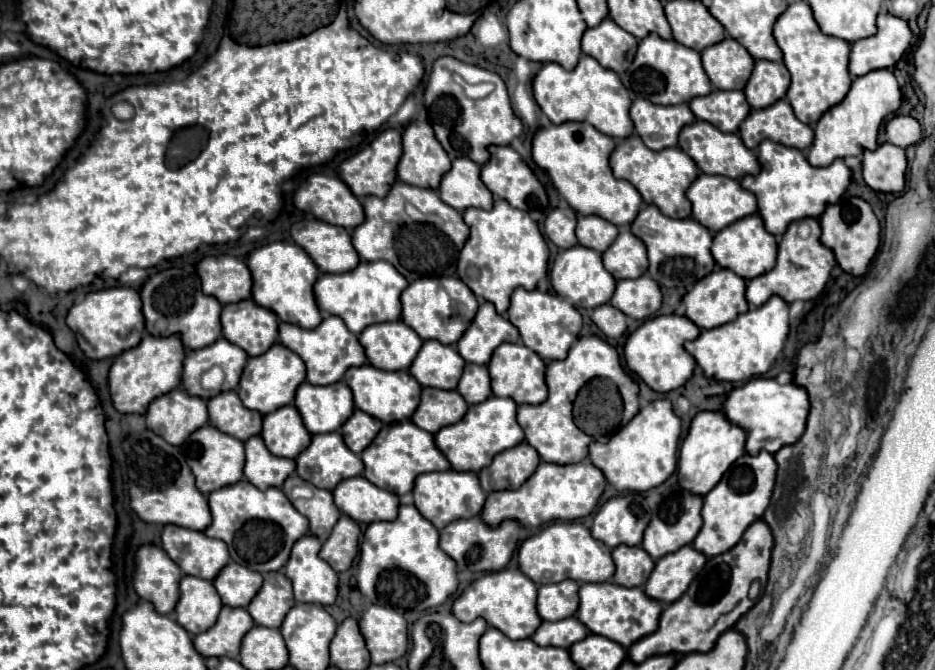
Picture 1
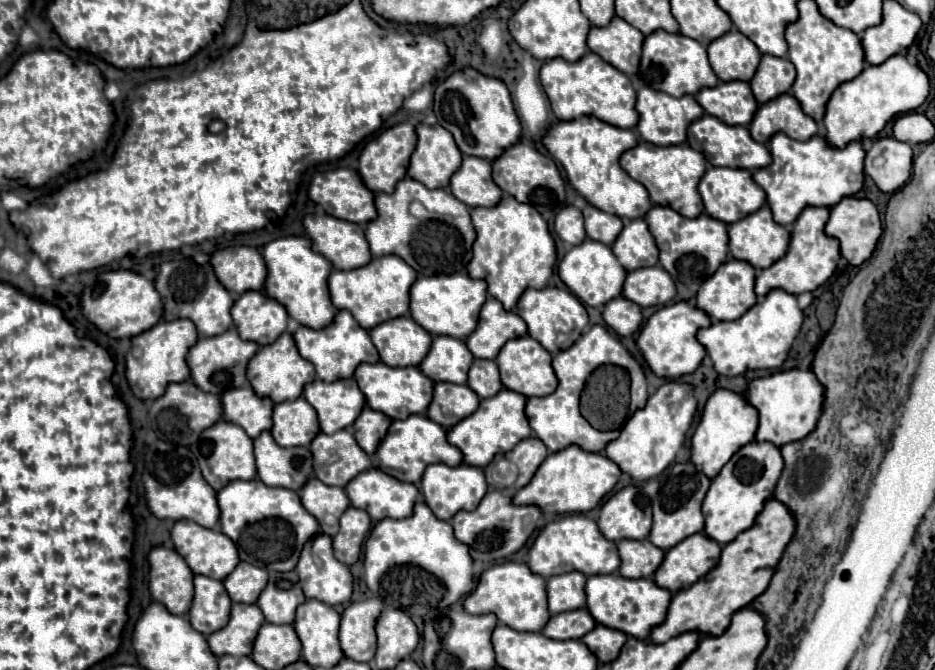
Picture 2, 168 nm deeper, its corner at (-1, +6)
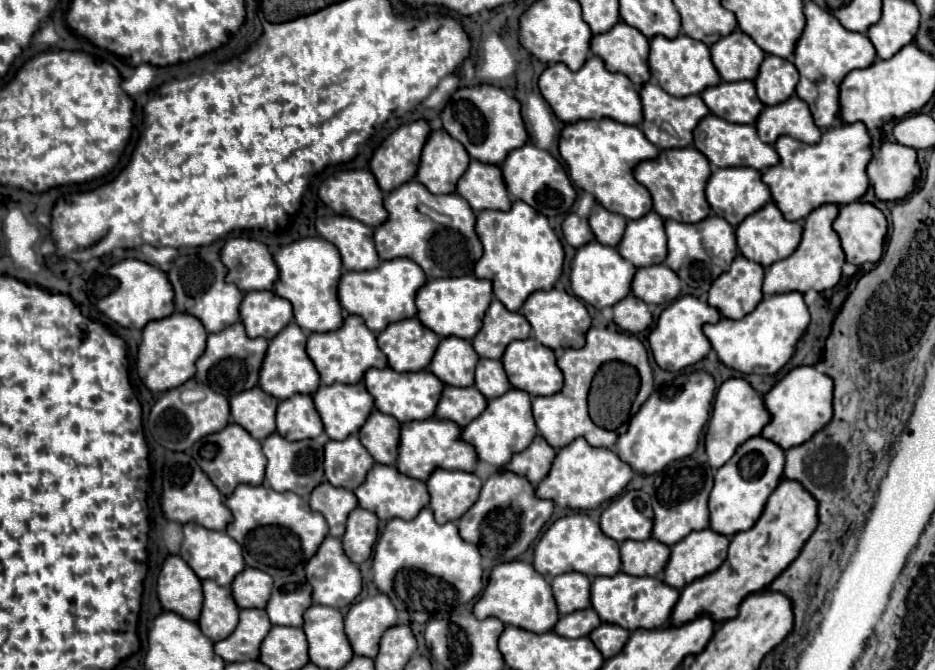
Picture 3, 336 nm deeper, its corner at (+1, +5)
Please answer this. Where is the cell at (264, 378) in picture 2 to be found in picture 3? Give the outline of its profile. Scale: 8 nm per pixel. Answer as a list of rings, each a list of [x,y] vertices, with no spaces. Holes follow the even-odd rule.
[[[290,321],[274,339],[270,339],[266,357],[260,367],[260,379],[258,379],[258,387],[264,393],[282,401],[296,393],[314,393],[320,387],[320,375],[304,349],[306,337],[308,335],[294,321]]]

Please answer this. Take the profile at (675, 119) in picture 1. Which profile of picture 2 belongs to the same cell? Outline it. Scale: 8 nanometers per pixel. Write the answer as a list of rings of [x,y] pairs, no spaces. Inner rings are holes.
[[[652,88],[638,90],[636,110],[640,114],[640,122],[638,122],[636,128],[638,128],[640,136],[642,136],[642,140],[646,140],[650,144],[656,144],[656,146],[684,144],[688,126],[704,114],[704,108],[696,102],[694,96],[674,98],[674,96],[666,94],[666,92],[658,92],[658,90],[652,90]]]

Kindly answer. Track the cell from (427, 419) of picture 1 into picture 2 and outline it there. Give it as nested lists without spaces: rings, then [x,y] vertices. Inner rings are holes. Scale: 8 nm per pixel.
[[[438,382],[434,386],[434,400],[426,416],[444,428],[452,428],[454,424],[476,412],[478,404],[480,398],[470,386]]]

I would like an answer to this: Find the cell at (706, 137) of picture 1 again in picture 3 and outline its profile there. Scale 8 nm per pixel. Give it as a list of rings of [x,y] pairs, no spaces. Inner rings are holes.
[[[706,115],[694,129],[694,147],[708,157],[708,161],[716,167],[752,167],[764,171],[780,161],[774,147],[762,143],[756,135],[754,125],[736,125],[728,123],[716,115]]]

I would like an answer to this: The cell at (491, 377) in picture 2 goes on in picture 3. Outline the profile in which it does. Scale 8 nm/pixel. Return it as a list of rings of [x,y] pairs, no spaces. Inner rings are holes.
[[[480,359],[476,365],[476,389],[480,389],[480,393],[486,399],[494,399],[504,395],[510,389],[510,383],[506,379],[502,361],[498,359]]]

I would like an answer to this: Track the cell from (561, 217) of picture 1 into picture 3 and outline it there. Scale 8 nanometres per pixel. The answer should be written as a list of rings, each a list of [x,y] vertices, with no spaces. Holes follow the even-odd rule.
[[[570,213],[564,223],[562,223],[562,235],[564,239],[572,245],[572,247],[580,247],[580,245],[586,245],[588,241],[592,241],[592,231],[590,231],[590,225],[588,225],[588,219],[584,217],[578,217],[576,213]]]

